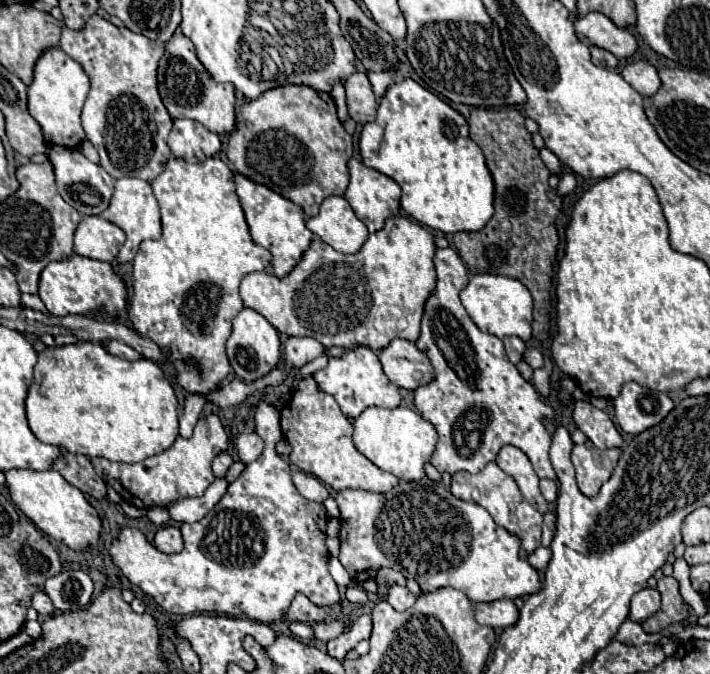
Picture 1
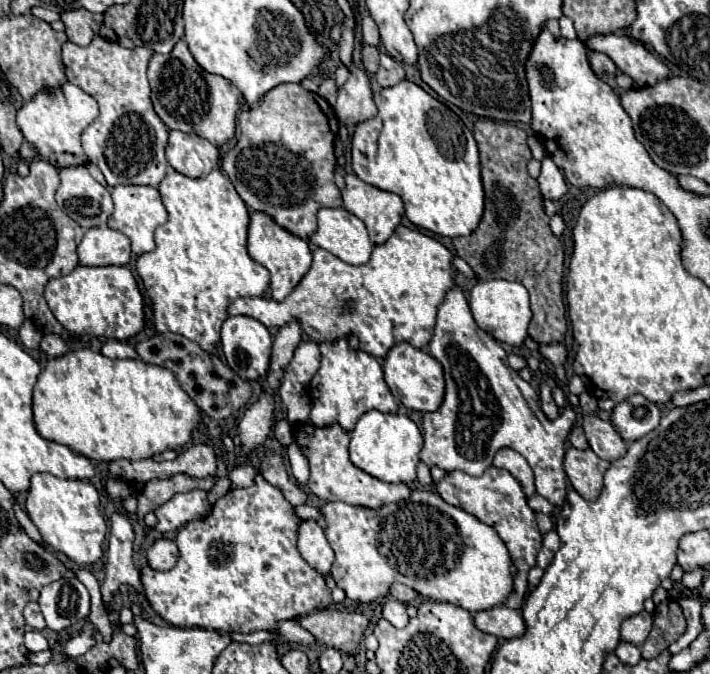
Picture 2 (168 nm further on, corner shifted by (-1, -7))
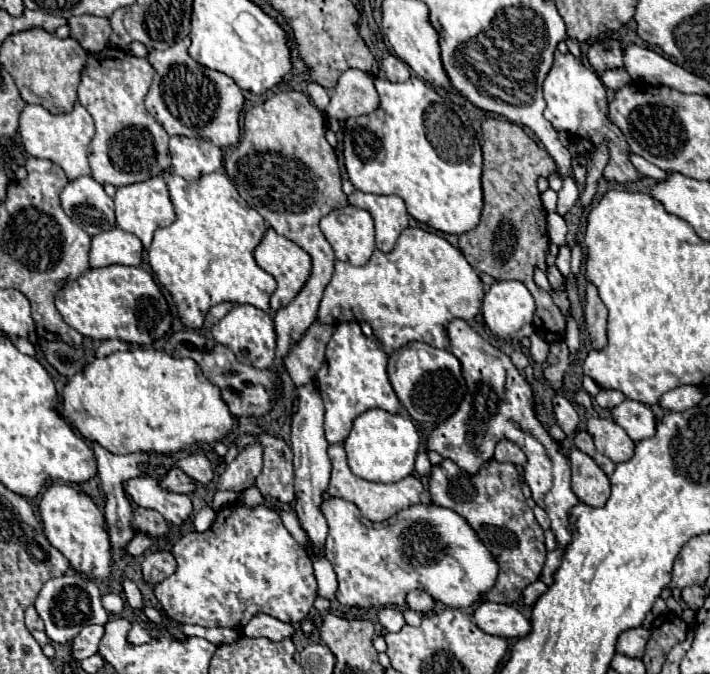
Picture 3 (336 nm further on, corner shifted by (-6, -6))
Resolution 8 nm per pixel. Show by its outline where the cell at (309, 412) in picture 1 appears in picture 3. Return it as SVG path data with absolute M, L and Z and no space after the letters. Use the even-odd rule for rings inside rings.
M342 444L330 446L328 448L328 456L332 460L332 480L330 480L330 486L328 486L328 494L330 496L336 496L336 498L344 498L344 500L354 502L360 508L362 516L368 518L370 522L384 522L384 520L392 518L398 510L404 510L404 508L420 502L422 482L416 476L406 476L406 478L402 478L400 482L394 482L394 484L366 482L366 480L354 476L350 472L348 462L346 462L346 452L344 452L344 446Z

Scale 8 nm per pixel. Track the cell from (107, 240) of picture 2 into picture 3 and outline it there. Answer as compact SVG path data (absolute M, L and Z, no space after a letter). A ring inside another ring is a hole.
M114 228L102 232L92 238L90 248L90 266L102 268L112 264L126 264L126 266L140 266L142 262L142 242L122 228Z

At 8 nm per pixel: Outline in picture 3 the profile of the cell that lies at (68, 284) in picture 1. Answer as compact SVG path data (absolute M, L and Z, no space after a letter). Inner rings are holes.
M134 266L90 268L56 294L56 308L64 322L94 340L118 338L130 344L152 344L172 328L172 312L152 274Z

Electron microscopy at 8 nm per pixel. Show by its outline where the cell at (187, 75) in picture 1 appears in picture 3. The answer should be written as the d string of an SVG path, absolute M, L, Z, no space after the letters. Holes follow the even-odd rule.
M180 40L168 50L150 50L148 62L154 66L156 76L146 96L146 110L170 136L210 140L218 148L238 144L238 118L244 106L244 96L232 78L194 62L188 56L188 40Z

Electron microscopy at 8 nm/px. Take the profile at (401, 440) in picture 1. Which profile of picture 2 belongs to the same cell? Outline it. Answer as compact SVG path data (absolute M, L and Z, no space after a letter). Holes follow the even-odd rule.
M367 411L351 431L351 461L365 473L387 481L387 483L405 483L413 485L417 481L417 463L423 449L423 435L415 421L407 415L385 415L379 411Z

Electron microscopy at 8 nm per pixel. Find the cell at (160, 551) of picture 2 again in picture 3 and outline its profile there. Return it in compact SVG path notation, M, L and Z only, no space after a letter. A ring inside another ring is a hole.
M154 552L148 554L142 562L142 578L148 584L160 584L176 570L174 556L170 552Z

